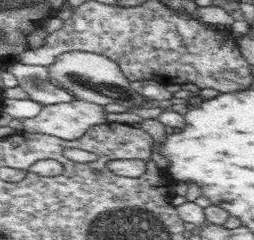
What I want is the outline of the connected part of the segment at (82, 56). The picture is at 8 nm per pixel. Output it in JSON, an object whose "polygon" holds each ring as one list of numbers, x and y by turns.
{"polygon":[[84,51,61,53,55,63,48,65,53,81,74,95,76,100,105,106,112,103,126,108,140,106,147,102,131,88,131,82,124,76,117,62,109,57]]}

